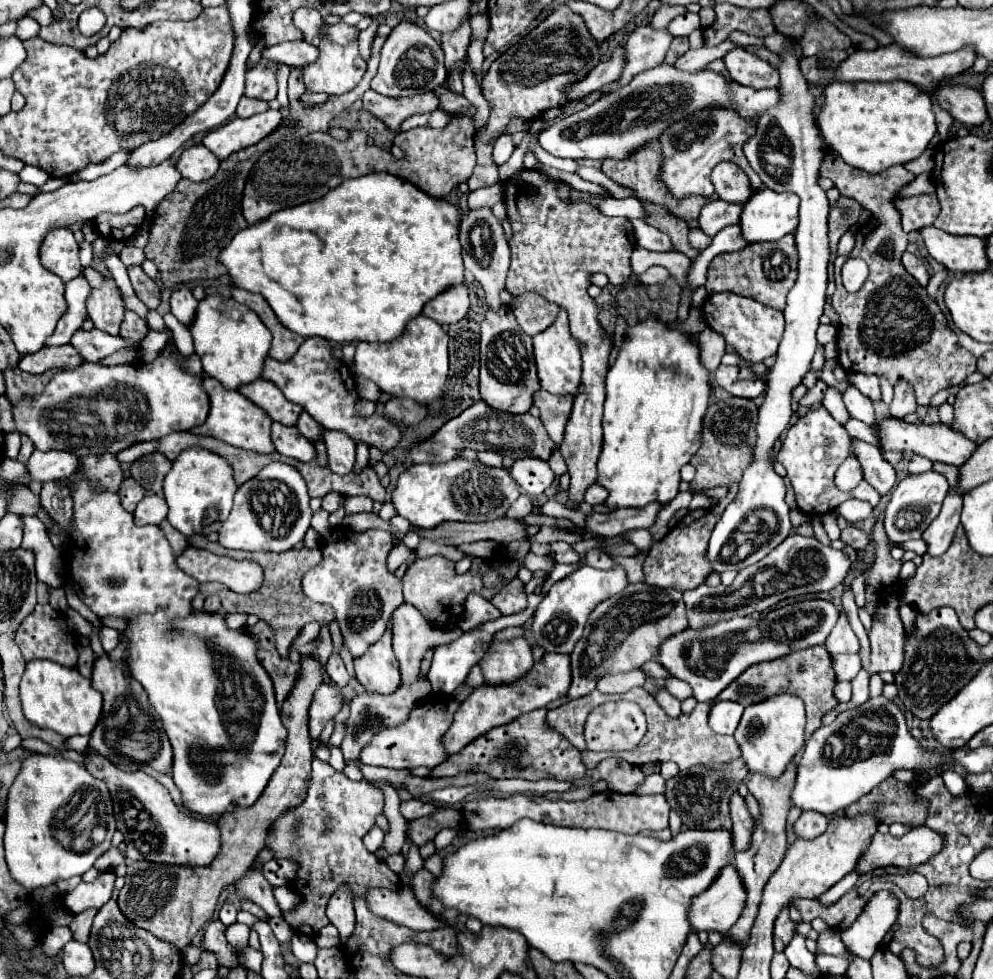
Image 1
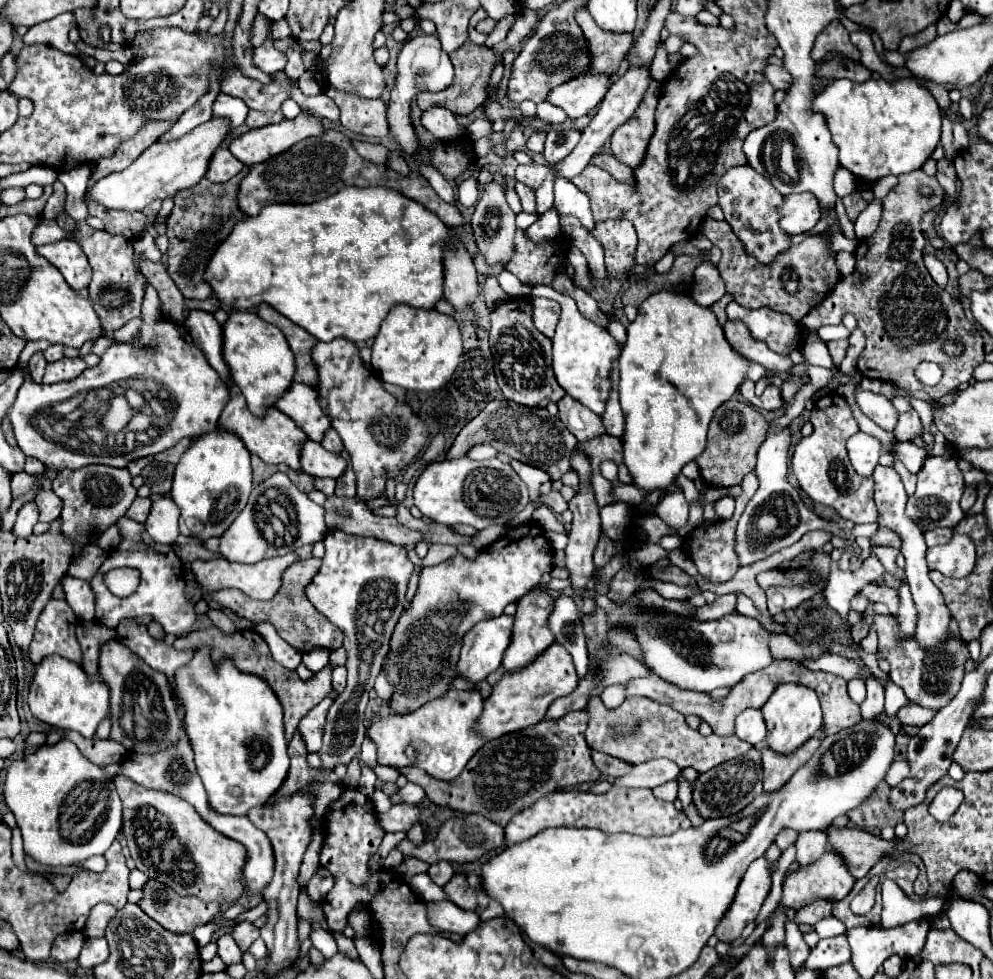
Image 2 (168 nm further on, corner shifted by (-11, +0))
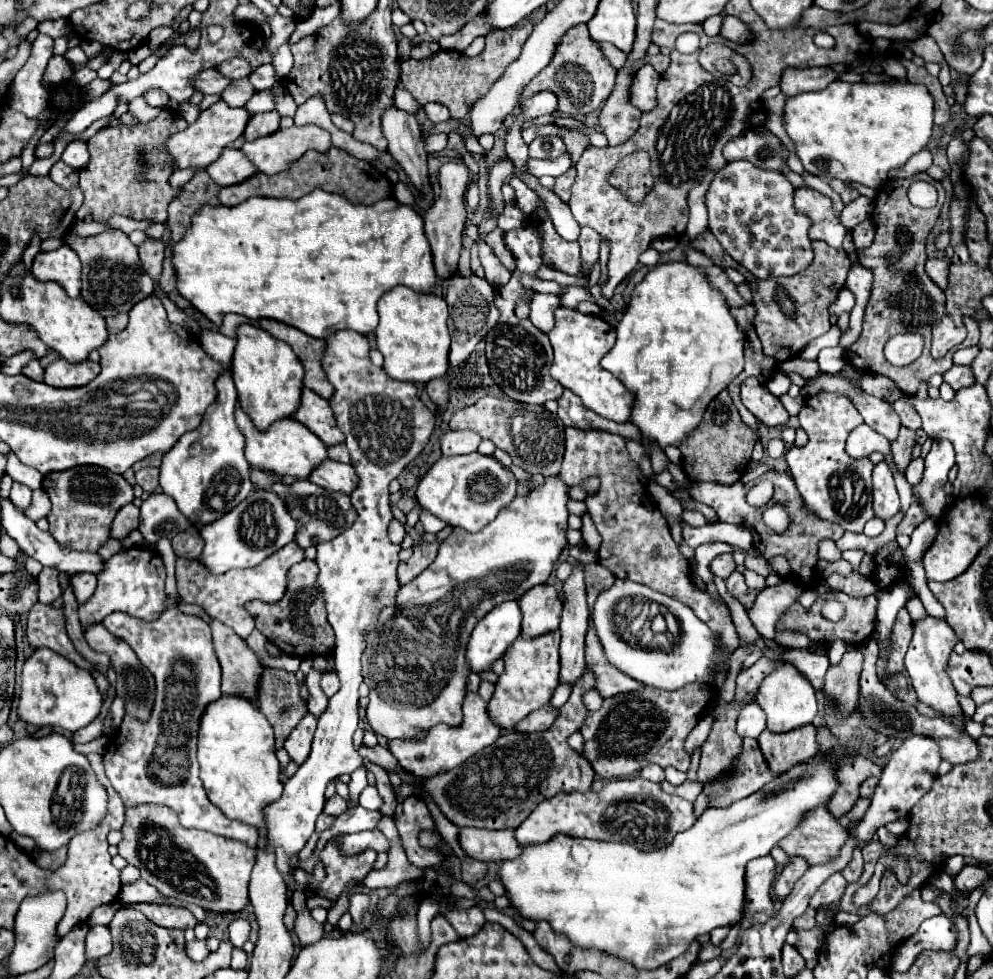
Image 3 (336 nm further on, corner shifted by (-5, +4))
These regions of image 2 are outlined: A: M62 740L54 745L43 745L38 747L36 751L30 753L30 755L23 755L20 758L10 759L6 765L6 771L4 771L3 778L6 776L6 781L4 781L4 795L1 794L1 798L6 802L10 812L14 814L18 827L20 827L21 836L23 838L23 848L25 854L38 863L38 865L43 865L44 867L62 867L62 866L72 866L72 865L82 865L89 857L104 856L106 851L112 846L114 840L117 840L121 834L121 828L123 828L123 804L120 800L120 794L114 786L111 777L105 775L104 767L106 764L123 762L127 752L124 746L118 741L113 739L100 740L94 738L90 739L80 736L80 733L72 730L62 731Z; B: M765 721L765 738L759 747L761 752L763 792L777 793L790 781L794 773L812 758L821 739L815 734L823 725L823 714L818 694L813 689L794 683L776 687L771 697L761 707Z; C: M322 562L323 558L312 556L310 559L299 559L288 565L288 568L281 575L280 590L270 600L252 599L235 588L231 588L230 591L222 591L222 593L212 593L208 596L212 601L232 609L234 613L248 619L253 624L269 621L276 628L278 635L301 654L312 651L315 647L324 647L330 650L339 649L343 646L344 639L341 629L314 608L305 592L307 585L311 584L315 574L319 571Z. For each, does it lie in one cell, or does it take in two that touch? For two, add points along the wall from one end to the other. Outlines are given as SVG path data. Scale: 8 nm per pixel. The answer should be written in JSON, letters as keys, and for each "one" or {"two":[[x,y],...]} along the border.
{"A":{"two":[[62,740],[70,740],[86,758],[101,768]]},"B":{"two":[[814,736],[790,755],[778,755],[763,745]]},"C":"one"}

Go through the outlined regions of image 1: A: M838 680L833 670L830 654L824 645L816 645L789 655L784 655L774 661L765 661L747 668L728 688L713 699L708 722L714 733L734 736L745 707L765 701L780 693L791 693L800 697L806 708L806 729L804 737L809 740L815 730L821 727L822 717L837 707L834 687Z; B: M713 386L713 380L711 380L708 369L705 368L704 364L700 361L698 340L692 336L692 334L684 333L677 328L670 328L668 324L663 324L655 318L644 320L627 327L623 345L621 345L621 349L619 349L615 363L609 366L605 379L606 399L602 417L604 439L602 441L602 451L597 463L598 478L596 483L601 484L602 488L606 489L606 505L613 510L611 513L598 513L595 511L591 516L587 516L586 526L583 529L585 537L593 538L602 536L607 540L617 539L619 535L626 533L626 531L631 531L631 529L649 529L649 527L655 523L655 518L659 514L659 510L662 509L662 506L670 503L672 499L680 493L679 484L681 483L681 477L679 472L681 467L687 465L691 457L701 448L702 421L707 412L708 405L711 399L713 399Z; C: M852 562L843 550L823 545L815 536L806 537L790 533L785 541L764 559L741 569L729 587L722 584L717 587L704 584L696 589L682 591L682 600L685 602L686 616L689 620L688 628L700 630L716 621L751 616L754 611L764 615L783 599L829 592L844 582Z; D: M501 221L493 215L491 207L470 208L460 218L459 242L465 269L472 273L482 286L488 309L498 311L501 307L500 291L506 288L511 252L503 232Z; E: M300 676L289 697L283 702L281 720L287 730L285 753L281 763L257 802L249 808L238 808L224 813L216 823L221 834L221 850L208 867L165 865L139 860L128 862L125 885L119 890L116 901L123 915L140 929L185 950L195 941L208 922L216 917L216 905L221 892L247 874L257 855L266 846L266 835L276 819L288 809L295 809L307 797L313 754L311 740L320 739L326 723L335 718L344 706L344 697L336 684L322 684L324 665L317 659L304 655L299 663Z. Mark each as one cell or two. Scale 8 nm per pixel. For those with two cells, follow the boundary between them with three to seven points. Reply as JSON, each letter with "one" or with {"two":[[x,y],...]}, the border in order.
{"A":{"two":[[713,702],[721,699],[732,700],[744,707]]},"B":{"two":[[662,505],[648,502],[640,507],[619,507],[613,509]]},"C":"one","D":"one","E":{"two":[[322,684],[312,694],[311,703],[308,706],[307,727],[308,735],[311,739]]}}

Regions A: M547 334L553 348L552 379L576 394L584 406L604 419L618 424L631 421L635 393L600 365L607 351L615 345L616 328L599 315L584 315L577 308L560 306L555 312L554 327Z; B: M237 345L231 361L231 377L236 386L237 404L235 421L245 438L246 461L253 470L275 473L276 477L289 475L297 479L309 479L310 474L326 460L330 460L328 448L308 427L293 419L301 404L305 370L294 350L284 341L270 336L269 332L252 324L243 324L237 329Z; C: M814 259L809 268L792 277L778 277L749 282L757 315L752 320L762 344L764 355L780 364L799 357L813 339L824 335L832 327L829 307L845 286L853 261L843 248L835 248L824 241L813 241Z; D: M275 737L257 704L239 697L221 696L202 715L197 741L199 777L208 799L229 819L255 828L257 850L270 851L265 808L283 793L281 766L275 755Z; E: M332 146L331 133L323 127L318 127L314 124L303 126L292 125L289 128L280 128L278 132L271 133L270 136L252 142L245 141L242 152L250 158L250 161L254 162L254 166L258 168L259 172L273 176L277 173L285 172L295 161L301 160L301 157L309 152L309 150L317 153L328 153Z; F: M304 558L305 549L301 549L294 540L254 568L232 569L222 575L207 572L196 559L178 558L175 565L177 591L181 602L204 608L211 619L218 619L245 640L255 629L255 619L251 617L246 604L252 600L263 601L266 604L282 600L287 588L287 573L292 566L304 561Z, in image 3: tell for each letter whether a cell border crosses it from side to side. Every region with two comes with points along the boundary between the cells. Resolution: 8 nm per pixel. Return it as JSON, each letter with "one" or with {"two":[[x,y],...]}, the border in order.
{"A":"one","B":{"two":[[238,407],[259,431],[266,430],[278,419],[292,418]]},"C":"one","D":"one","E":"one","F":"one"}

